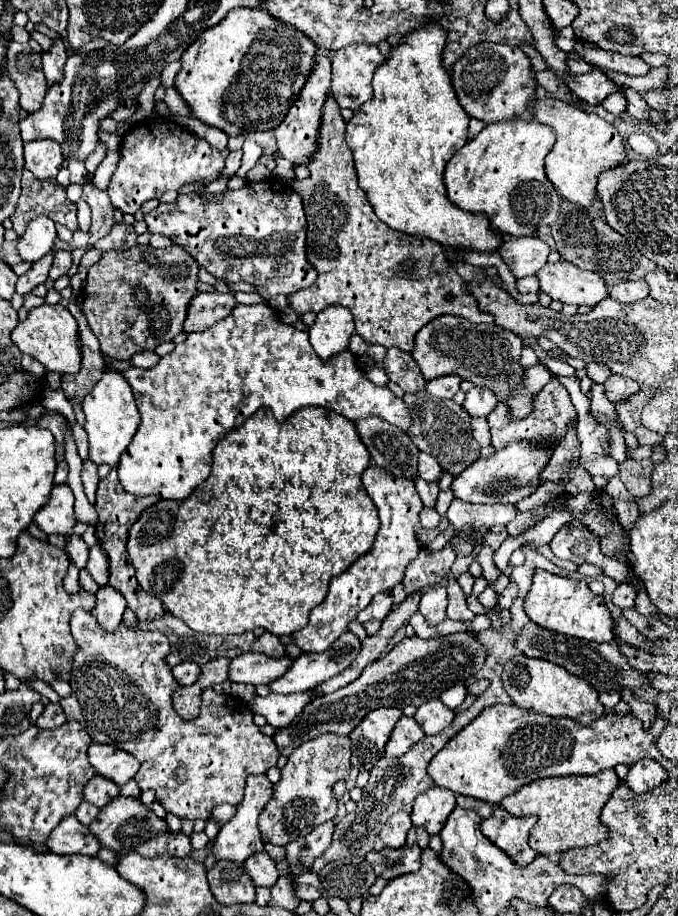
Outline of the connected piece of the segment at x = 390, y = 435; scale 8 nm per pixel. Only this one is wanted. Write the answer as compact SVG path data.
M372 416L356 420L356 432L376 466L392 472L394 476L416 476L418 448L404 430L396 430L396 426Z

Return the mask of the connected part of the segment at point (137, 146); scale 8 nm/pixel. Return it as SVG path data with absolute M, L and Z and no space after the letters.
M150 116L142 122L136 122L122 136L120 162L108 186L110 202L124 214L134 214L146 200L160 198L168 190L178 190L180 186L196 180L216 180L224 168L226 156L228 152L212 148L204 138L194 136L170 118Z

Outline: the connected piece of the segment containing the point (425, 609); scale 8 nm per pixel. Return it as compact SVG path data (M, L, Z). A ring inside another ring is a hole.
M432 586L422 596L422 616L430 626L442 622L446 618L446 588Z

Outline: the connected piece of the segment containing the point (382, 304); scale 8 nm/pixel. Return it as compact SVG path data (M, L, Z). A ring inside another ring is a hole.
M328 98L322 108L320 146L316 156L308 164L308 170L312 174L308 180L298 180L292 184L292 188L304 198L304 212L308 220L306 258L316 268L318 278L310 288L298 290L296 294L288 296L290 308L294 308L296 314L300 316L306 312L318 314L326 306L340 304L352 312L356 334L362 336L368 344L380 344L384 348L394 346L404 352L414 350L416 332L436 316L454 314L474 324L494 322L492 314L480 312L480 308L476 306L476 298L470 296L468 286L464 284L460 274L456 274L456 270L452 270L452 264L448 264L444 246L432 242L430 238L412 238L410 234L394 232L384 222L380 222L380 218L376 218L376 212L372 210L364 190L360 190L356 182L352 152L344 140L344 130L346 122L340 116L340 108L336 106L336 102L332 102L332 98Z

